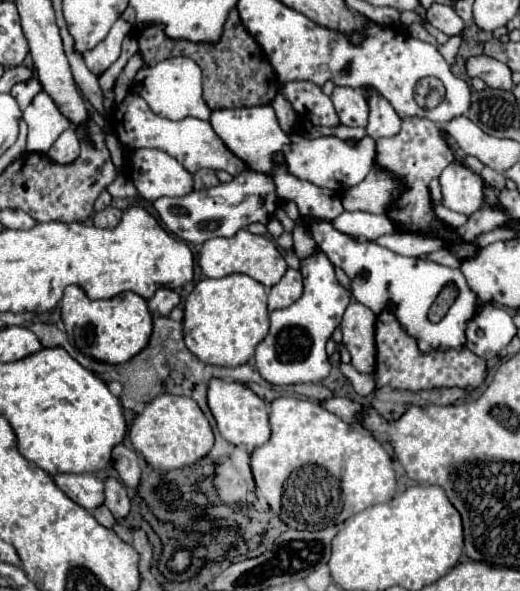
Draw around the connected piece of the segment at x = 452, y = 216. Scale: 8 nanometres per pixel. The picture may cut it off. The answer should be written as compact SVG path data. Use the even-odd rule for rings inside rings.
M433 203L433 211L435 211L435 217L442 221L446 226L457 228L461 225L464 225L468 217L457 213L455 211L451 211L445 207L445 205L441 205L441 203Z

